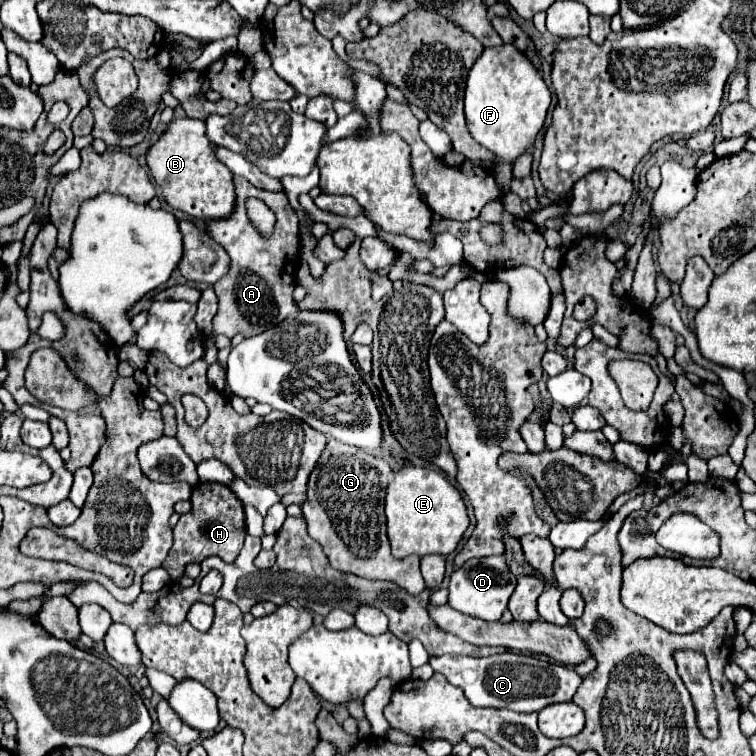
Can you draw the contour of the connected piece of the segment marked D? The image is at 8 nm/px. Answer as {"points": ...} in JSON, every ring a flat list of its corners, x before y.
{"points":[[502,555,470,559,468,563,464,563,460,569,456,569,450,575,448,605,466,613,466,615,484,619,484,621,500,621,502,613,508,607,508,599,510,599,514,587,516,587,516,575,512,575,508,565,504,563]]}

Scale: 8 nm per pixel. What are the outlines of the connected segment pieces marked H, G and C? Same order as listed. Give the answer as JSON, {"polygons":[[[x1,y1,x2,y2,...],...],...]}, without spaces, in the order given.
{"polygons":[[[198,483,192,489,190,503,192,503,190,513,180,515,180,521,174,527,174,545,172,551,168,553,168,559,162,563,162,567,170,573,172,579,178,579,188,563,192,561,200,563,208,555,218,555,226,563,236,561,246,537,242,501,226,485]],[[330,439,310,473,308,499,302,505,302,513,310,537,322,545,334,569,372,581,390,581,410,595,418,595,426,589,420,575,420,557,410,555,408,559,394,559,390,553,384,515,388,477,390,467,386,461,376,459,358,447]],[[504,651,490,657,442,655,432,657,430,665,434,671,442,673,452,685,460,687,474,707,512,709,516,713,534,713,552,703,570,701,582,681,582,677,572,667,564,667,560,663,544,661,534,655,524,655,516,651]]]}

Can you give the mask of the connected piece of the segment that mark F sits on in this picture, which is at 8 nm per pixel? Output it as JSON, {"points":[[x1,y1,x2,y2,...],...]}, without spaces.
{"points":[[512,45,488,47,470,69,464,93,464,113,470,135,494,155,494,163,514,163,534,147,544,127,550,89,540,71]]}

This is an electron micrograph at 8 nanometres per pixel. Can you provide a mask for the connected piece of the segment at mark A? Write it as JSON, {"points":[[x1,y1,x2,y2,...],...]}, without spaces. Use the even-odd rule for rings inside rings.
{"points":[[234,177,236,187,236,207,228,219,210,219,206,233,220,243,230,255,230,271,216,285,218,313,212,319,212,333,232,339,242,333,244,337,254,337,266,329,282,323,286,317,300,311,298,303,292,299,294,291,294,267,300,263,300,229,298,217,288,203,284,191,260,191,244,177],[244,199,262,199,276,213,276,227,270,239,260,239,256,229,248,225,244,211]]}

